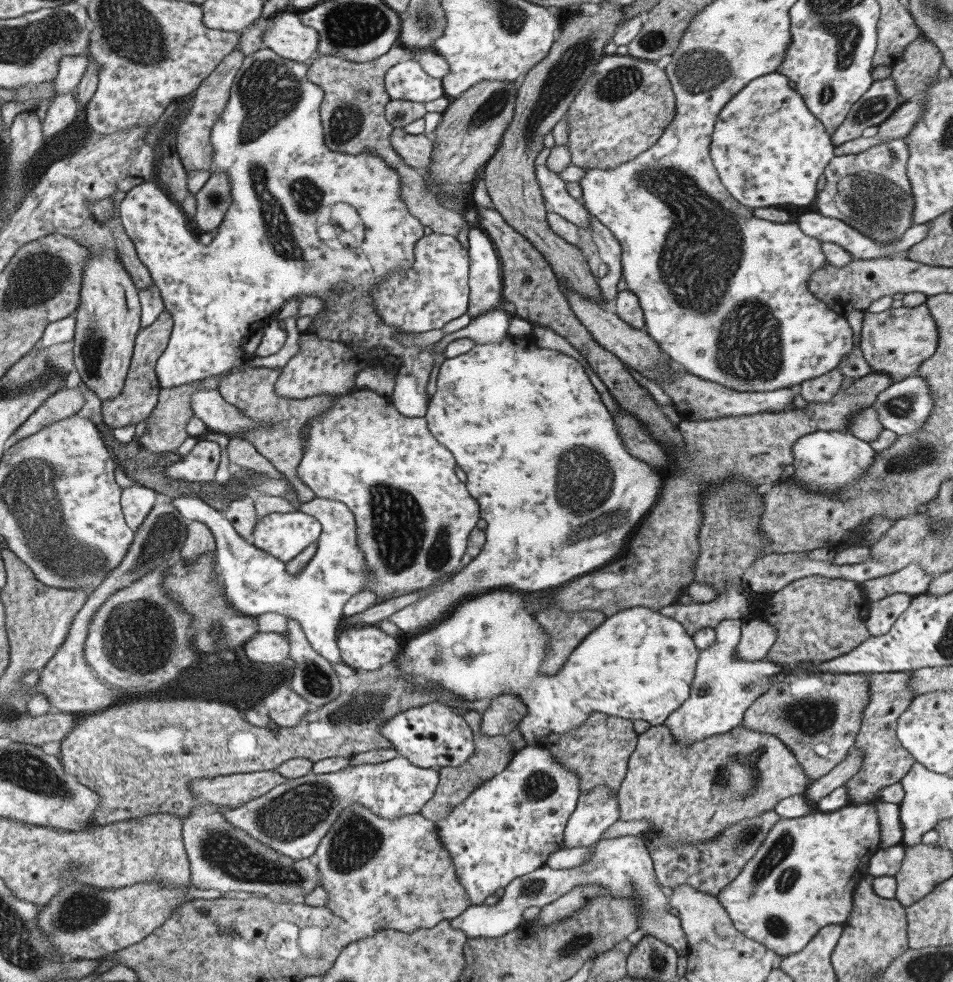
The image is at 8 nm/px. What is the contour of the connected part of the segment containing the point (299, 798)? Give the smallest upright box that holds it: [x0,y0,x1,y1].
[219,756,438,860]

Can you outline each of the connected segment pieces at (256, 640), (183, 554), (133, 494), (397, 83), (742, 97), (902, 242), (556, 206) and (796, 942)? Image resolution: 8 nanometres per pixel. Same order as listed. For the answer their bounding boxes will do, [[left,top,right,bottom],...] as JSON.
[[243,632,288,664],[179,521,215,565],[119,484,156,532],[383,59,444,104],[708,70,834,209],[797,212,928,259],[534,164,588,229],[715,803,879,958]]

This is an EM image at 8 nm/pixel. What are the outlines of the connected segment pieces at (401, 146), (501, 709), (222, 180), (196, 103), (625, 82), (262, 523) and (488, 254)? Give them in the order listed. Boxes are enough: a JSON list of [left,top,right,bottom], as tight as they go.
[[390,128,434,171],[480,694,525,736],[193,172,232,233],[176,51,244,170],[564,54,675,169],[251,512,320,563],[468,225,502,318]]

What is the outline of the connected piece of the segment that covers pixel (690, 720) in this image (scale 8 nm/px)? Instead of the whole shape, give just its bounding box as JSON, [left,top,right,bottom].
[662,619,783,744]

